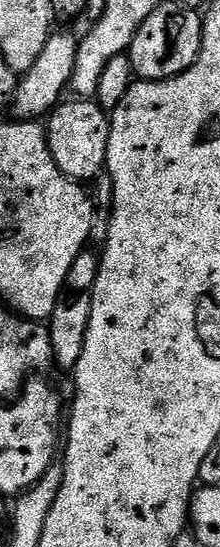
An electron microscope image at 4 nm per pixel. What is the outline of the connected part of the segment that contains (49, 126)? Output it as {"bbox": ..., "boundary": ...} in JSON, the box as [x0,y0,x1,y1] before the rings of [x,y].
{"bbox":[45,100,111,184],"boundary":[[[66,100],[50,111],[45,123],[46,143],[66,178],[86,184],[106,170],[110,120],[111,115],[94,100]]]}

